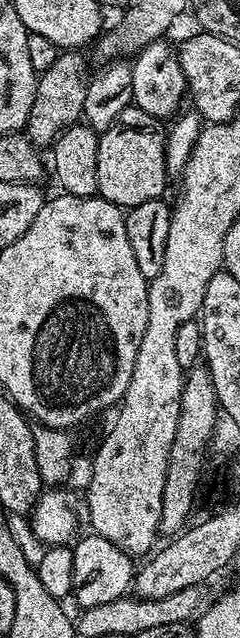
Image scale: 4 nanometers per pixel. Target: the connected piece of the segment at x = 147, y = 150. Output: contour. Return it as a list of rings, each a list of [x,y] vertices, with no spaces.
[[[128,107],[108,130],[98,136],[99,187],[98,194],[111,203],[128,211],[139,203],[164,198],[165,180],[165,133],[162,122],[147,115],[147,111]]]

